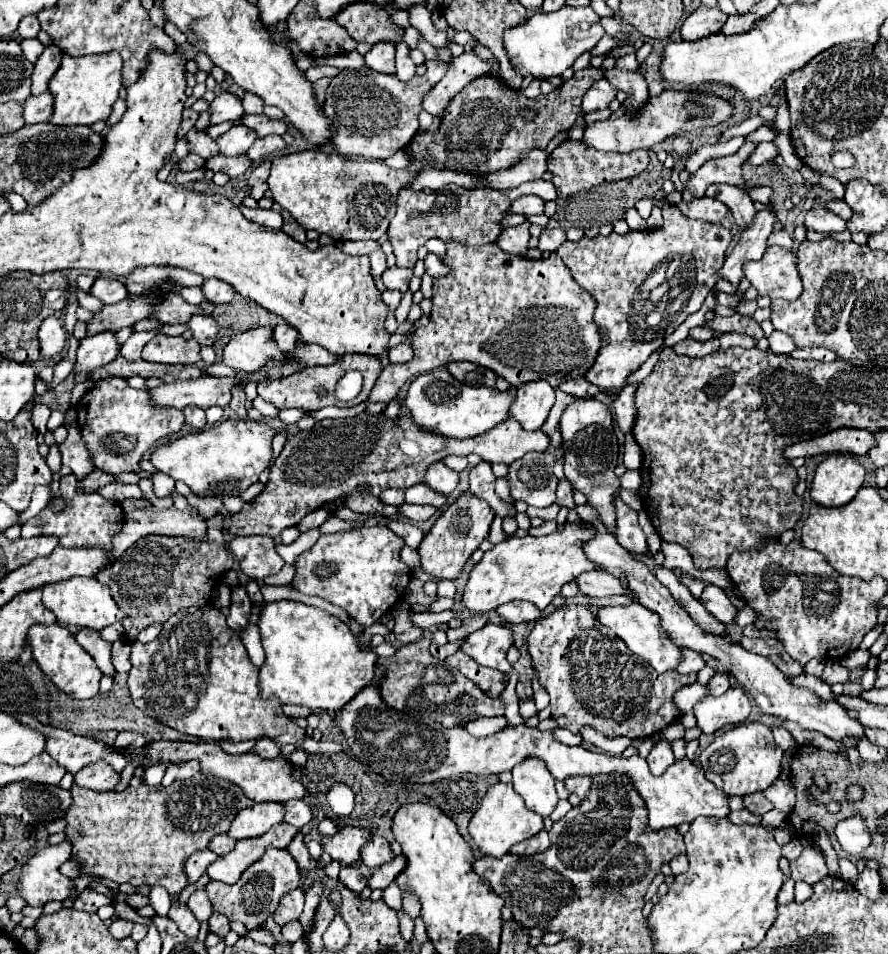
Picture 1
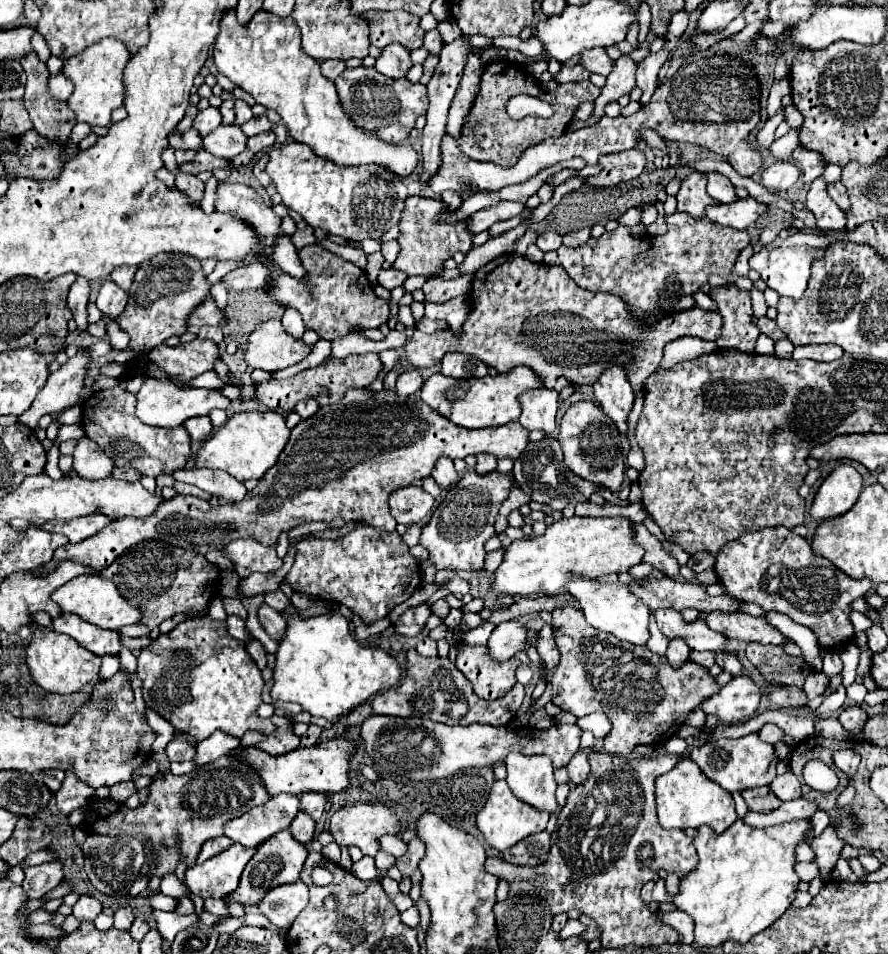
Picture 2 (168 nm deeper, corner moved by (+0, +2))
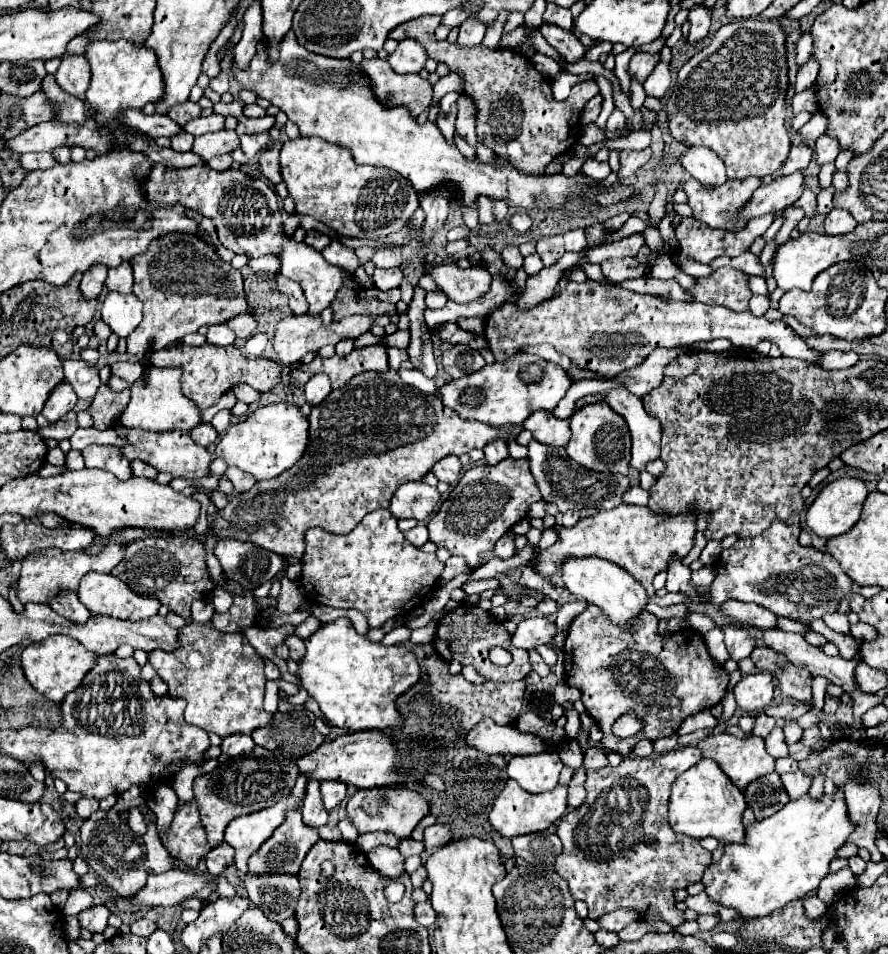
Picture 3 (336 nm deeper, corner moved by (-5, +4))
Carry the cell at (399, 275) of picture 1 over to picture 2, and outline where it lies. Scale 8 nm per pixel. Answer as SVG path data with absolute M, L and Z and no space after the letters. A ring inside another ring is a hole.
M390 267L390 269L382 269L378 275L378 283L386 289L394 289L398 285L404 285L404 281L408 279L408 275L402 275L402 271Z

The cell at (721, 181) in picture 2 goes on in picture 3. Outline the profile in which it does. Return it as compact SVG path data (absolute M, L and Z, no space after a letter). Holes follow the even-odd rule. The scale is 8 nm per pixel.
M689 147L679 157L679 163L685 171L691 173L693 179L697 179L705 187L719 187L727 181L723 161L707 147Z

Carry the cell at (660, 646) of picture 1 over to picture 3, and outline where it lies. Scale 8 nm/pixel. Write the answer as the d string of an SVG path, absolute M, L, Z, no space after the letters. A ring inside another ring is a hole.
M567 557L561 565L561 579L577 599L585 599L587 603L601 607L603 615L619 627L629 627L647 605L645 589L619 565L601 557Z

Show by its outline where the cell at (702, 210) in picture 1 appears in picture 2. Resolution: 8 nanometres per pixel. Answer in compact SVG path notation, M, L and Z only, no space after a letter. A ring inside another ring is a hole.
M752 197L738 199L736 203L728 203L728 205L706 207L706 217L710 221L734 229L748 229L764 213L766 213L766 205L758 203Z

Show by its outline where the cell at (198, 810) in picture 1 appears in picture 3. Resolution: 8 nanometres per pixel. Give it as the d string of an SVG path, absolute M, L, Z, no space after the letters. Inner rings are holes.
M259 745L249 753L249 757L233 757L227 763L221 763L215 771L199 775L195 779L195 801L199 803L201 821L207 831L209 843L217 847L223 841L225 827L231 819L261 811L275 805L279 799L291 795L297 777L299 769L293 759L271 753L269 749L263 749Z

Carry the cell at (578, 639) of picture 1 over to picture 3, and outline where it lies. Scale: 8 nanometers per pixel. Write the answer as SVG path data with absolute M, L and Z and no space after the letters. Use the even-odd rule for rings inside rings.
M589 605L585 613L571 621L565 639L565 679L569 685L581 689L581 701L587 713L603 731L603 747L623 757L633 751L637 741L669 737L677 733L685 717L719 705L729 683L729 673L709 655L699 631L687 627L661 637L657 625L659 619L643 611L639 621L635 621L635 629L627 633L627 629L619 629L619 625L611 625L595 605ZM629 709L643 719L645 731L621 739L613 735L611 725Z

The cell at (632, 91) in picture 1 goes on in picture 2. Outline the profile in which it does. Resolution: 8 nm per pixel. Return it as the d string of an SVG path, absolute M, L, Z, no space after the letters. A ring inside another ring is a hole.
M596 47L582 53L580 65L591 73L597 73L607 77L612 71L614 61L609 58L605 48Z

